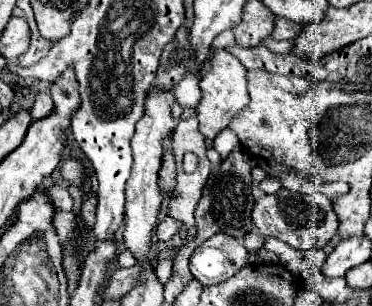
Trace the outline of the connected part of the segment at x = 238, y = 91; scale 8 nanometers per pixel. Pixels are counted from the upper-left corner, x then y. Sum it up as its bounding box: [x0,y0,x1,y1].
[196,48,250,138]

